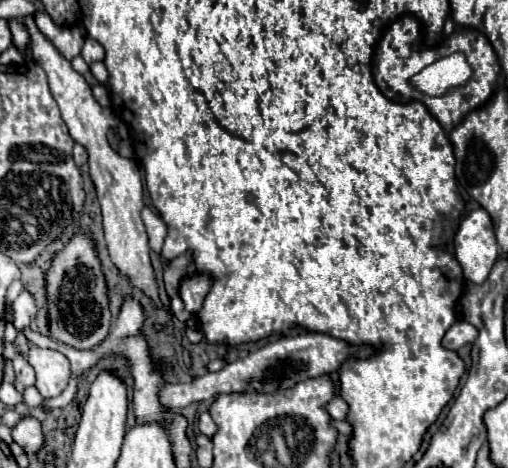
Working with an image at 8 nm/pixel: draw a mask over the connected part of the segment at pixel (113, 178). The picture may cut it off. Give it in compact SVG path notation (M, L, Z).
M24 18L24 24L30 32L32 38L32 52L36 62L44 68L44 72L48 74L48 84L52 90L54 100L60 106L62 118L70 130L70 136L74 138L74 142L82 144L88 152L88 166L90 166L90 178L96 186L98 192L98 200L102 206L102 220L104 220L104 238L106 238L106 246L110 252L112 262L116 264L116 268L124 274L130 276L130 282L134 286L138 286L140 290L144 290L158 306L158 290L156 290L156 280L154 280L154 272L152 272L152 264L150 264L150 248L148 248L148 236L146 236L146 228L144 222L140 218L140 210L144 206L142 202L142 178L140 178L140 170L138 164L130 158L122 158L116 150L110 148L108 144L108 130L118 124L114 114L108 114L104 108L100 108L100 104L94 100L92 90L88 86L88 82L70 66L70 62L66 58L62 58L58 54L58 50L40 34L40 30L36 28L32 18Z

